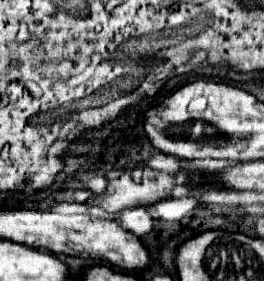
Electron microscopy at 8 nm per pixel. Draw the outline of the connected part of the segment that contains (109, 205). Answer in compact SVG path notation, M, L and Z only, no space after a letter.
M146 167L144 181L138 185L132 181L130 171L122 171L122 177L110 181L110 187L114 187L112 195L90 195L86 205L94 207L94 203L98 203L98 207L110 213L118 213L126 207L138 207L138 205L148 207L156 201L170 197L170 191L176 187L176 175Z

